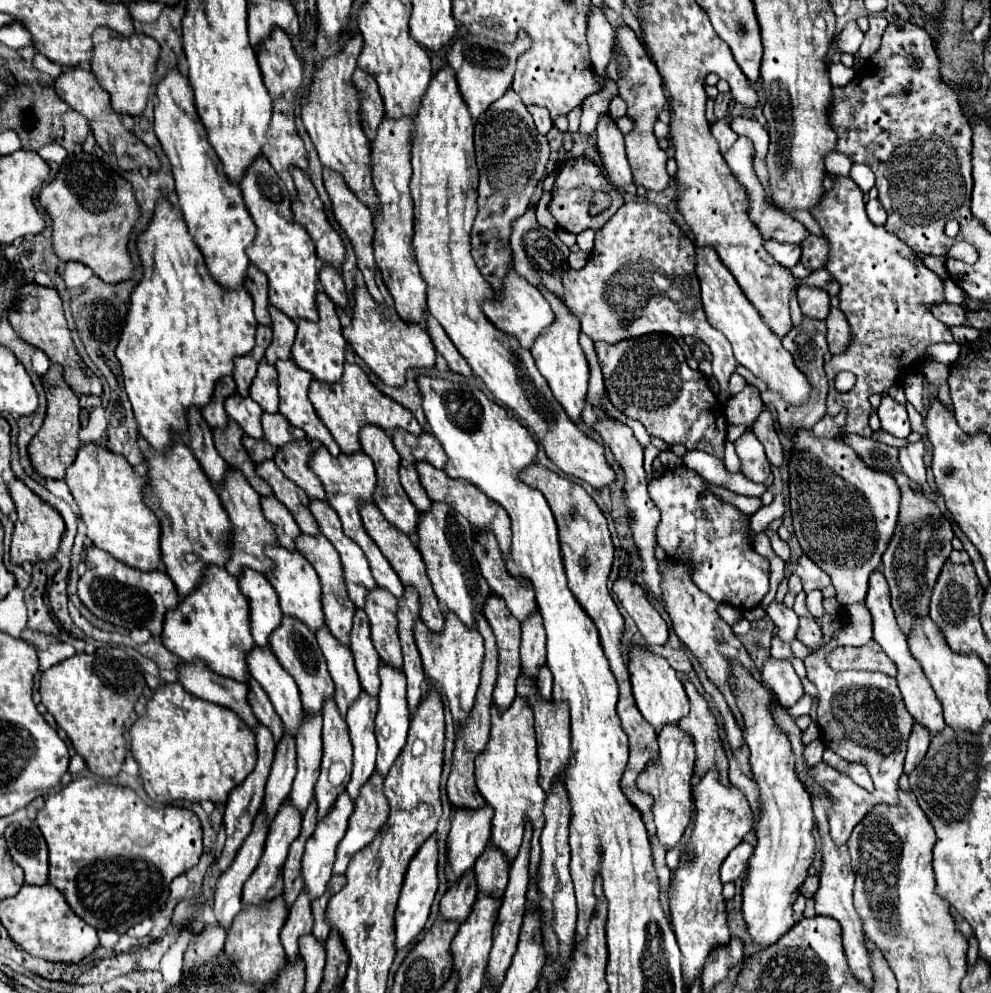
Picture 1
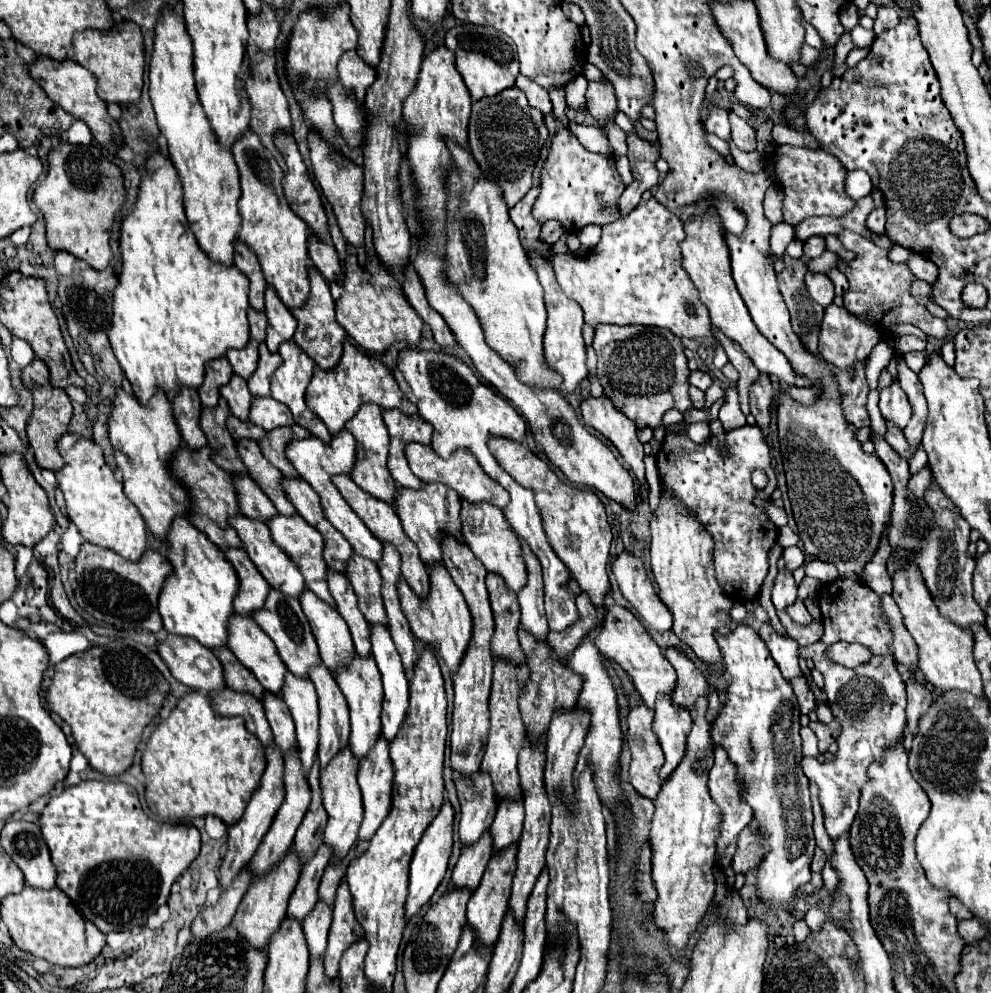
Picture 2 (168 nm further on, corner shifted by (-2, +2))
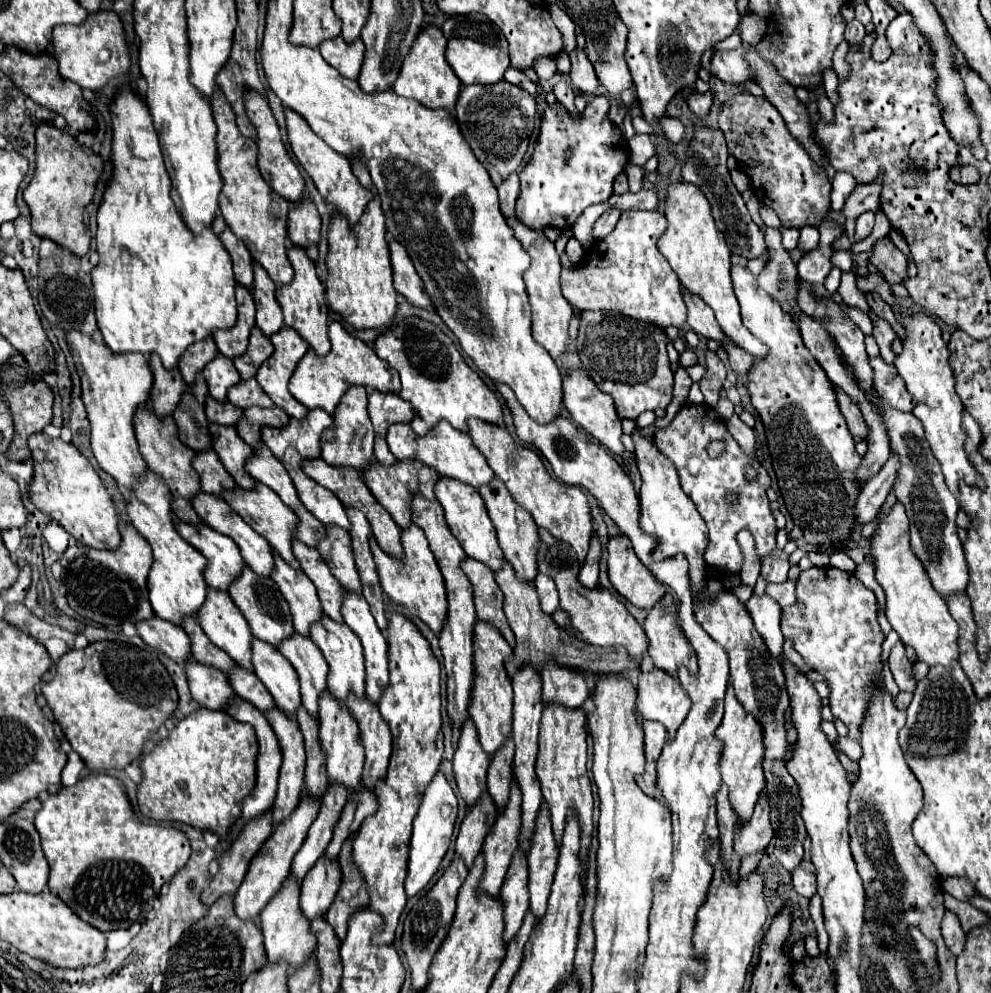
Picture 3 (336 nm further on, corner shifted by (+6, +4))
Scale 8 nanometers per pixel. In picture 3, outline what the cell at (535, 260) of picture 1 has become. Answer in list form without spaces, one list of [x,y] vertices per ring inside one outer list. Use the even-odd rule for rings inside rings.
[[[511,174],[511,178],[507,178],[507,182],[503,182],[503,186],[499,186],[497,190],[499,190],[499,204],[501,204],[503,216],[513,218],[515,216],[515,202],[517,202],[519,192],[521,192],[519,176]]]

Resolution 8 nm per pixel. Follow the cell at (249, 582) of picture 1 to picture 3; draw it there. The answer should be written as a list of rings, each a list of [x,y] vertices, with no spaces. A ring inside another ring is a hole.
[[[175,520],[179,534],[195,546],[203,556],[207,556],[209,566],[205,572],[207,584],[215,590],[229,590],[229,586],[241,576],[243,572],[243,556],[239,546],[231,542],[231,538],[211,530],[209,526],[203,530],[195,530],[195,526],[187,526],[185,522]]]

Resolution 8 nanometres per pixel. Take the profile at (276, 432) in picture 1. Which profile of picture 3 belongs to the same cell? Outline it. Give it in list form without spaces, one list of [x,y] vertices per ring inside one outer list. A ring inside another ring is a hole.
[[[251,378],[251,382],[239,382],[239,386],[231,388],[231,394],[227,394],[229,402],[235,404],[237,408],[245,410],[249,406],[261,406],[261,408],[273,408],[275,404],[265,396],[263,388],[257,384],[255,378]]]

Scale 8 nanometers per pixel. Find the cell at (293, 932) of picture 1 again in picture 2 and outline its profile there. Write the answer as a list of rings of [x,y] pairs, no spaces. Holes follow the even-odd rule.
[[[321,844],[319,850],[315,852],[315,856],[303,864],[299,882],[289,900],[287,916],[295,918],[295,920],[303,920],[309,914],[309,910],[317,904],[317,900],[319,900],[317,888],[319,888],[321,874],[325,870],[325,866],[329,864],[329,860],[331,860],[331,848],[323,848],[323,844]]]

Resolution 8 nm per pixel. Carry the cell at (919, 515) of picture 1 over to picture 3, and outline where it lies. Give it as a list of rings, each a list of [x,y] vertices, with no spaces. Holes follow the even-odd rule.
[[[837,388],[837,402],[839,402],[839,408],[841,408],[841,414],[845,416],[847,420],[847,426],[849,426],[849,432],[851,434],[859,434],[863,440],[867,440],[867,424],[863,420],[863,414],[861,410],[857,408],[857,404],[843,392]]]

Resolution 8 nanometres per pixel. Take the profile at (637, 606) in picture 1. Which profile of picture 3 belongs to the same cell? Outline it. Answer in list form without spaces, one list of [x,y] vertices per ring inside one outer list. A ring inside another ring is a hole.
[[[627,536],[609,540],[609,580],[613,588],[641,610],[651,610],[663,596],[665,586],[641,564]]]

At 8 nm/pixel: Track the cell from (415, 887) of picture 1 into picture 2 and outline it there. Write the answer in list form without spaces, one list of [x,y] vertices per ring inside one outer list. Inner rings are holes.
[[[443,802],[439,814],[435,816],[435,820],[427,826],[421,842],[415,848],[413,860],[411,860],[411,874],[409,874],[409,896],[407,896],[407,918],[415,916],[423,904],[427,904],[433,896],[433,892],[437,890],[437,886],[441,884],[445,872],[447,872],[447,864],[449,864],[449,856],[451,856],[451,848],[453,848],[453,820],[455,820],[455,810],[449,802]]]

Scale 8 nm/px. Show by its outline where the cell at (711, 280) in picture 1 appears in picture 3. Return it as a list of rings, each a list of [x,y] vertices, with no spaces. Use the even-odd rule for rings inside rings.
[[[683,182],[675,188],[669,188],[667,202],[665,202],[665,218],[669,222],[669,228],[667,228],[665,236],[659,240],[659,250],[669,260],[675,274],[679,276],[681,286],[685,290],[689,290],[691,294],[697,294],[715,312],[715,318],[717,318],[721,330],[739,348],[743,348],[757,360],[767,358],[767,354],[769,354],[767,346],[763,342],[759,342],[741,322],[739,304],[733,294],[731,276],[729,276],[731,250],[725,244],[723,232],[719,232],[717,226],[713,224],[711,206],[709,206],[707,198],[703,196],[703,192],[697,186],[691,186],[687,182]]]

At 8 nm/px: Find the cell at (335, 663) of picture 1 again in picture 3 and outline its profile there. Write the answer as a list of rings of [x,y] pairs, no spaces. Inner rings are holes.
[[[275,554],[275,574],[271,574],[271,578],[275,580],[281,594],[287,598],[291,606],[295,632],[301,636],[309,636],[311,624],[323,618],[323,608],[313,582],[301,570],[291,570],[291,566],[279,560],[277,554]]]

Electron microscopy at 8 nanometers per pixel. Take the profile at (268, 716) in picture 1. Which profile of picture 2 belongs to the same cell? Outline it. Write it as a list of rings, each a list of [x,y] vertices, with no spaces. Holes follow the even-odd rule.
[[[219,648],[215,656],[223,664],[223,674],[225,674],[225,684],[237,692],[249,692],[255,698],[263,696],[263,686],[255,680],[255,676],[233,656],[229,648]]]

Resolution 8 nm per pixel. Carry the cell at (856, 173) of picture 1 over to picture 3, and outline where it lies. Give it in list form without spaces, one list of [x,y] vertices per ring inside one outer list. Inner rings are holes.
[[[835,172],[835,176],[833,176],[833,192],[831,192],[831,208],[839,210],[839,206],[843,206],[843,202],[855,190],[855,186],[857,186],[857,182],[855,182],[855,178],[851,174]]]

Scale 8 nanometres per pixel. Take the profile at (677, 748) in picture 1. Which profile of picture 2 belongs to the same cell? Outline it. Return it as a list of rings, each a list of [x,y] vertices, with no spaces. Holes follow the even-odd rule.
[[[659,696],[655,702],[655,720],[653,720],[653,730],[661,742],[661,748],[665,752],[665,764],[659,772],[661,780],[665,780],[677,764],[685,756],[685,744],[687,744],[687,734],[693,726],[691,714],[687,708],[675,706],[667,696]]]

